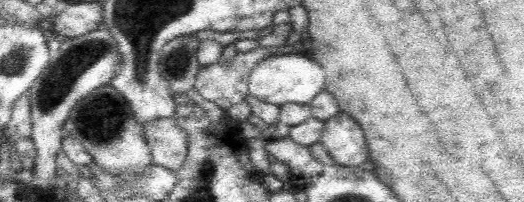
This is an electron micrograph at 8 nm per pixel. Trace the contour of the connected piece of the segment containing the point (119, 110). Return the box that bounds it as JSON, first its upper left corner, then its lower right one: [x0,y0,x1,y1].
[62,84,153,174]

